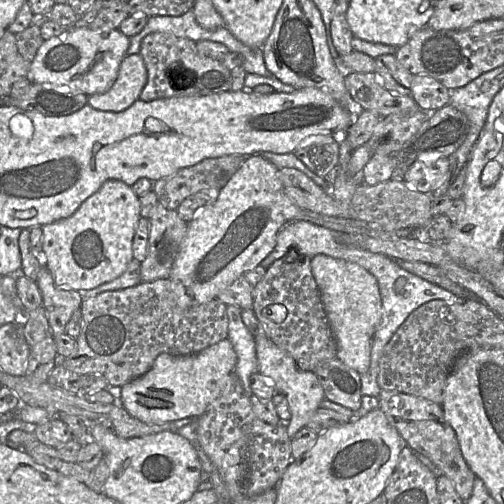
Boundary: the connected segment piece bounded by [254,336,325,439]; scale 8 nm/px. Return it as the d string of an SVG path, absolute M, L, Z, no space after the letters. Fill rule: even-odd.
M267 336L254 337L254 340L258 373L267 377L277 393L283 395L288 402L291 420L284 423L287 425L287 433L292 439L299 430L306 427L312 414L320 408L322 400L325 399L323 388L312 371L302 370L287 352L279 348Z

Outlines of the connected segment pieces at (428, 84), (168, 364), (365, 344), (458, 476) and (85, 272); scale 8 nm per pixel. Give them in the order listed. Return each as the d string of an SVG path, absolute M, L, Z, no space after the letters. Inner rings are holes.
M415 75L411 96L423 111L433 112L449 104L450 91L434 78Z
M224 339L196 354L178 356L168 353L159 354L151 369L144 375L121 387L121 405L130 415L149 425L162 425L184 418L198 418L221 394L229 376L235 369L237 355L232 343Z
M324 254L311 259L311 270L336 341L336 358L359 374L365 373L370 365L372 340L382 316L377 279L356 263Z
M381 390L377 398L379 409L398 431L406 446L409 446L416 454L429 458L442 474L452 481L458 496L463 501L467 501L472 494L476 476L462 455L456 434L446 421L441 405L398 391Z
M110 179L68 218L42 226L42 251L55 284L65 290L85 291L122 275L133 257L133 238L141 205L131 186Z

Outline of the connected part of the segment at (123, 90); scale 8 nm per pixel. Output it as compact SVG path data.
M126 55L112 87L104 93L89 96L87 104L97 110L122 112L140 99L147 78L147 69L142 56Z

